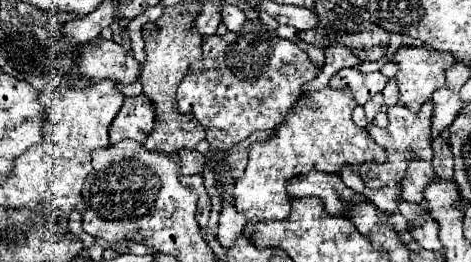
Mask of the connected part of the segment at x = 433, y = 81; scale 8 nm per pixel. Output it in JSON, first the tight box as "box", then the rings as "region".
{"box":[393,46,455,112],"region":[[[403,46],[393,62],[399,64],[397,84],[401,102],[409,110],[419,112],[431,100],[431,94],[445,84],[445,72],[455,64],[455,58],[425,46]]]}

